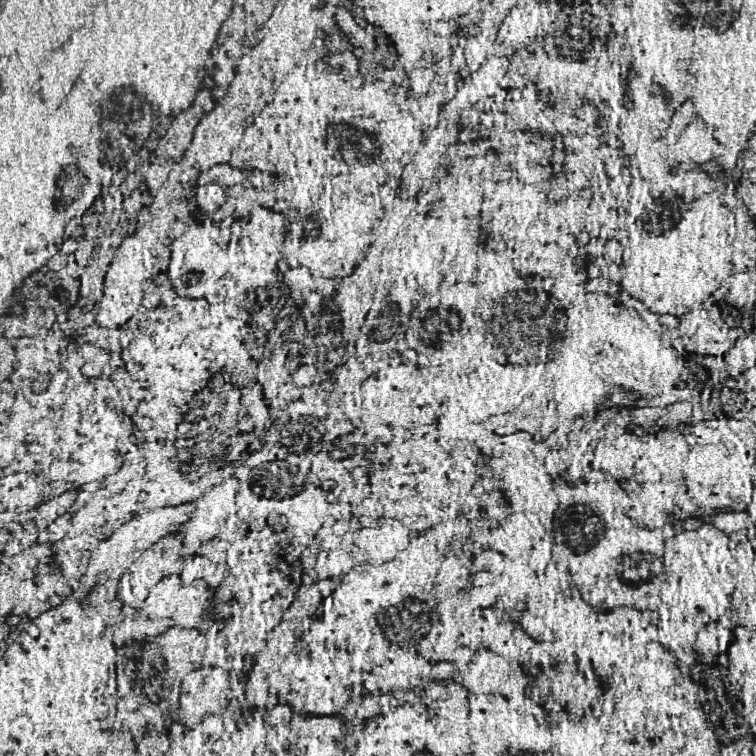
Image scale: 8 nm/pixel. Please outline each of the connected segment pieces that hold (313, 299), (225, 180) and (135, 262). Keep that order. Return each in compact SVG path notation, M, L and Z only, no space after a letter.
M308 291L308 295L304 295L304 307L310 311L310 313L316 313L320 311L320 305L322 305L322 295L318 291Z
M220 163L220 165L214 165L210 167L208 171L202 173L200 181L208 181L208 183L216 183L220 187L230 187L230 185L238 185L244 181L244 175L240 169L232 167L230 163Z
M180 203L180 205L170 205L168 209L160 211L154 215L150 221L140 225L140 229L132 235L128 235L122 245L118 247L110 269L106 273L104 289L102 295L96 301L96 325L104 329L112 329L128 321L142 305L142 293L148 283L156 277L156 273L164 271L170 263L170 243L180 237L188 227L192 225L190 221L190 205Z

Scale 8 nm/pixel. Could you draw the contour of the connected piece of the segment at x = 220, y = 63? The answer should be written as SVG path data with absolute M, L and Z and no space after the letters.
M216 45L214 49L212 49L212 59L214 59L214 81L216 81L216 87L214 87L214 99L218 101L224 93L226 93L226 89L230 87L230 83L232 83L232 79L234 79L234 65L232 65L232 61L226 57L226 53Z

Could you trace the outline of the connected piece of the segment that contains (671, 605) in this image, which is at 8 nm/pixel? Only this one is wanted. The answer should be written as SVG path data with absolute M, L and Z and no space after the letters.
M706 523L700 529L694 531L682 531L668 539L662 545L662 557L668 567L668 577L658 589L658 631L662 643L668 647L672 657L680 663L694 665L696 661L696 651L694 651L694 641L700 631L700 627L712 625L718 621L718 617L732 607L732 593L734 593L734 579L736 579L736 559L730 551L730 539L724 531L716 529L714 525Z

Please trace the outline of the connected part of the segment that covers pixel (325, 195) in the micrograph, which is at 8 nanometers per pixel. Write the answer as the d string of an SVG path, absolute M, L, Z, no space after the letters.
M336 175L328 179L320 199L312 207L298 211L298 215L290 221L288 235L282 245L282 259L290 267L308 267L312 275L348 275L348 271L356 265L358 255L366 243L366 233L376 221L376 207L382 207L380 199L376 195L360 195L346 177Z

